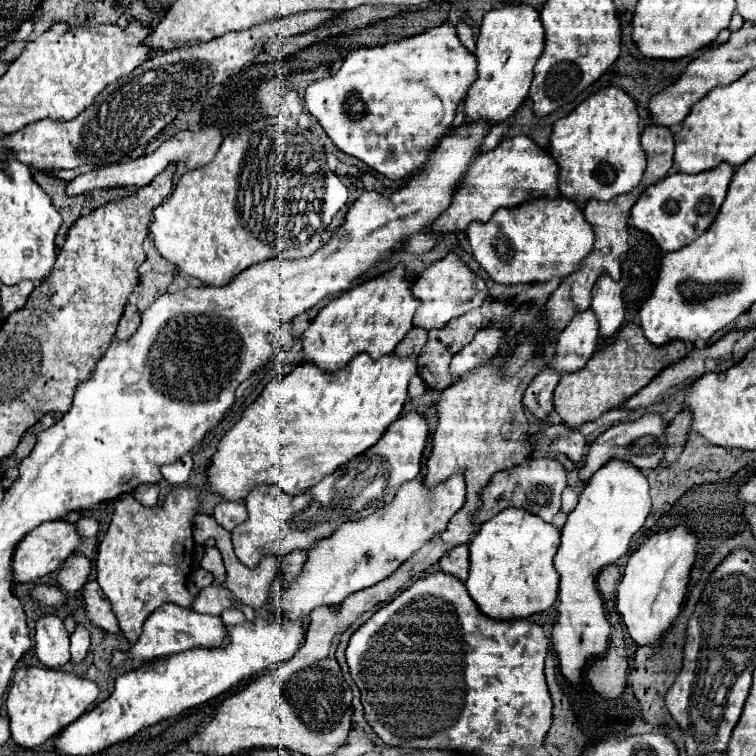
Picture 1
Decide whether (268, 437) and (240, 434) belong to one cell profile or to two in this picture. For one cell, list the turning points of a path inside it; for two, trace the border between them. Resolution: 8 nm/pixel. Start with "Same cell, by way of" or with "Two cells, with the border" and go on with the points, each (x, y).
Same cell, by way of (249, 432)

